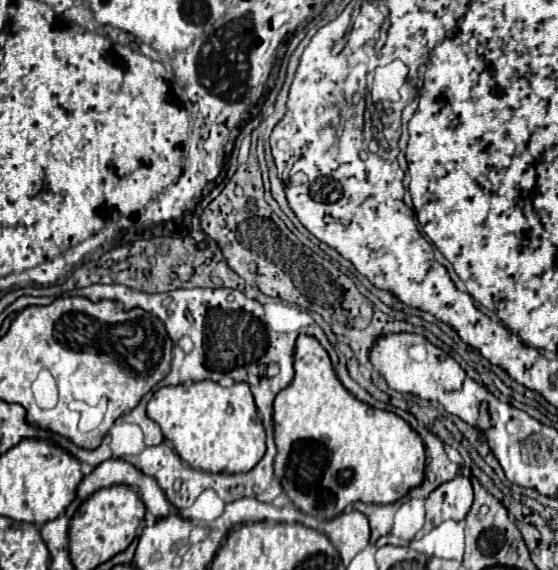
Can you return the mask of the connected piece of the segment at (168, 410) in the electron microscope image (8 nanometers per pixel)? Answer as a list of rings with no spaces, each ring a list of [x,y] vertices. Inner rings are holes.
[[[212,380],[184,382],[158,388],[148,402],[148,418],[154,420],[178,456],[192,468],[204,472],[250,472],[264,456],[264,426],[258,418],[248,384],[236,382],[230,388]]]

